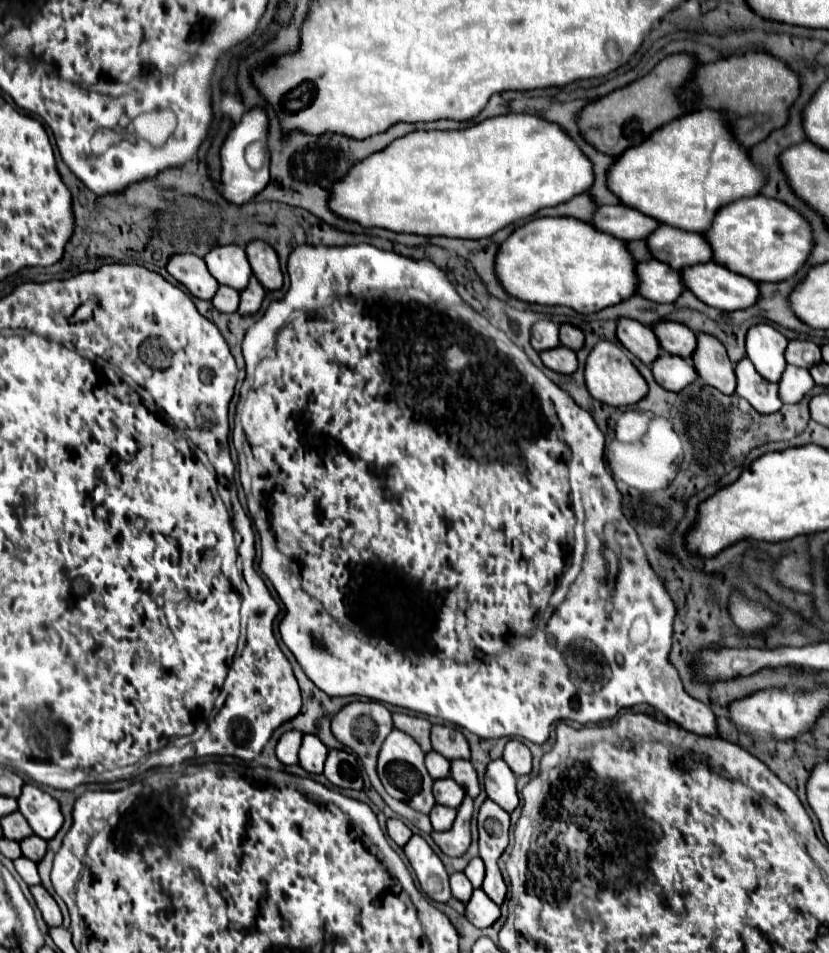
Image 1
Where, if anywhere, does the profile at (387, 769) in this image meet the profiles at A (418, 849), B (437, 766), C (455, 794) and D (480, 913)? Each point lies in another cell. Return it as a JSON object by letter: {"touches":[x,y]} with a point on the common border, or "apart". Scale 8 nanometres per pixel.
{"A":"apart","B":{"touches":[427,769]},"C":{"touches":[433,793]},"D":"apart"}

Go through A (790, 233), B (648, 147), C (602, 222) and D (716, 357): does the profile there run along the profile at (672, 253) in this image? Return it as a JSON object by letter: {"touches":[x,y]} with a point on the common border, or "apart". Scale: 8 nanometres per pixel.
{"A":{"touches":[709,246]},"B":{"touches":[682,228]},"C":{"touches":[652,232]},"D":"apart"}

